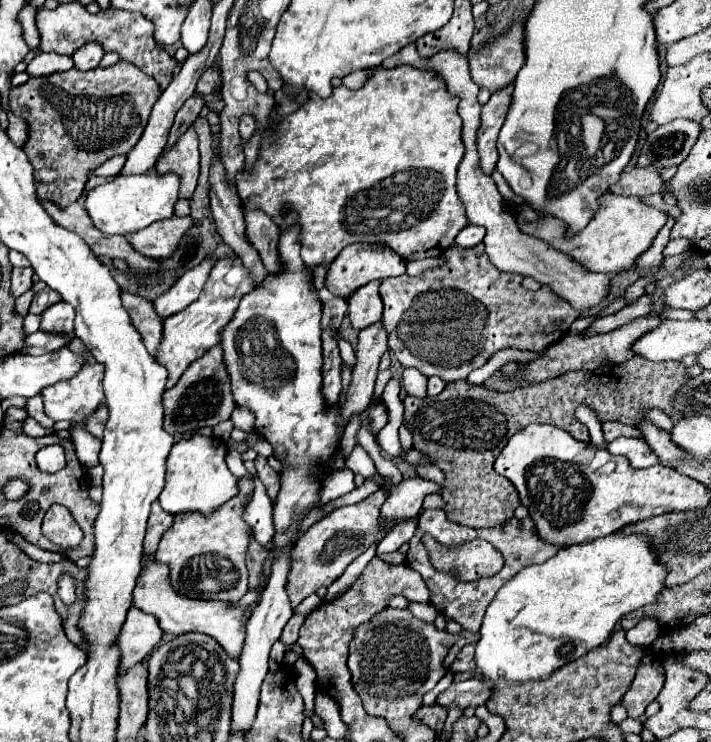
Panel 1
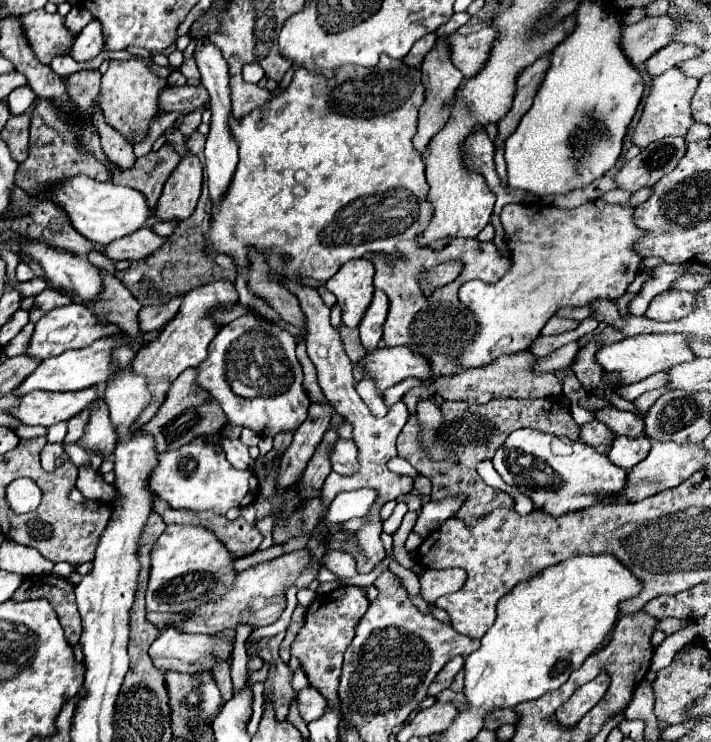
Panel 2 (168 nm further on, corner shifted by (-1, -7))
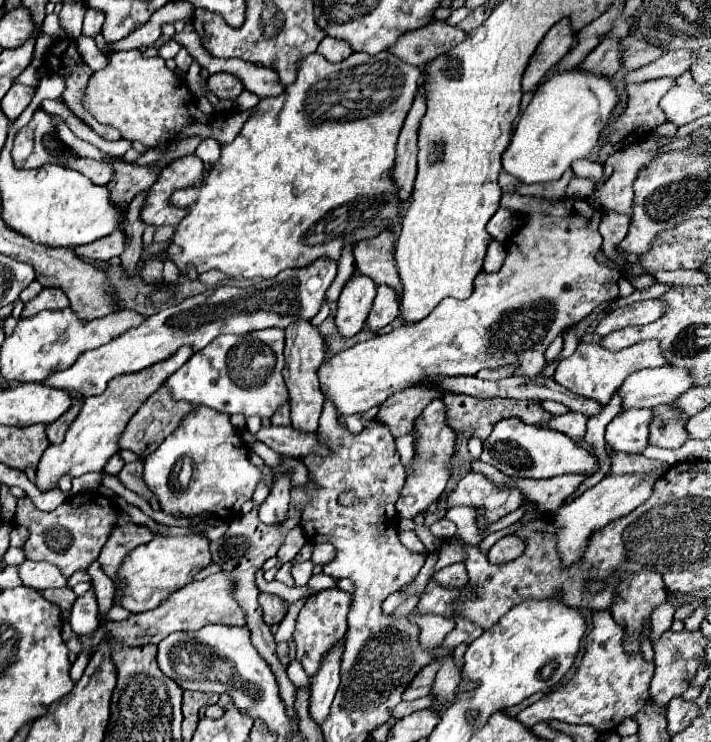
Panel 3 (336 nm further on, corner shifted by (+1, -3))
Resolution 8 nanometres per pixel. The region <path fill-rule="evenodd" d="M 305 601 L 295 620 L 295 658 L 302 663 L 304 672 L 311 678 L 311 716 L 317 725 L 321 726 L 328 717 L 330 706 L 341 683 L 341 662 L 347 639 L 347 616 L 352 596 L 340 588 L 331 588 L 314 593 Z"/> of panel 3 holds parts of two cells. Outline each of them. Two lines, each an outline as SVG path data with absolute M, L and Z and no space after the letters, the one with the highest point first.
M340 588L326 589L308 596L304 606L299 609L295 620L293 641L297 648L296 659L302 663L304 672L312 678L321 664L321 659L327 654L333 643L347 636L347 616L352 596Z
M347 636L333 643L333 647L321 659L320 667L311 678L311 716L321 726L336 696L341 683L341 662L345 650Z

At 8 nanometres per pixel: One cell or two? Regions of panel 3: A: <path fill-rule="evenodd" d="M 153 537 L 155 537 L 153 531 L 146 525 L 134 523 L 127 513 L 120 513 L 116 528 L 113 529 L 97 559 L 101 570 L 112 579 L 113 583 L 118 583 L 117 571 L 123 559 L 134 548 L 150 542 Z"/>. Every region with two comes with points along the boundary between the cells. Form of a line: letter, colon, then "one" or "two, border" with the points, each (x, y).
A: one

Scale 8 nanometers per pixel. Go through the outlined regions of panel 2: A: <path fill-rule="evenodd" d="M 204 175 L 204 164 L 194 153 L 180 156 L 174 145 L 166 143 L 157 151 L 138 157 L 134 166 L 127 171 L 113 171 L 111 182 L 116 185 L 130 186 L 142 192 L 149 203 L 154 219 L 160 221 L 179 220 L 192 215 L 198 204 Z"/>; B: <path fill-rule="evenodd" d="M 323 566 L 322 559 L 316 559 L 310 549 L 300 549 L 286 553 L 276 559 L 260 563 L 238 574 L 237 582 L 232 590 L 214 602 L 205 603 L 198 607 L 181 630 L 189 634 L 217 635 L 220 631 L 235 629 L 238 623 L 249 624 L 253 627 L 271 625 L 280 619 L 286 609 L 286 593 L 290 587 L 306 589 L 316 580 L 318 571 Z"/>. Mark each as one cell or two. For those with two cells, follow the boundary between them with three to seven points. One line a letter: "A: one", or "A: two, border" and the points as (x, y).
A: two, border (182, 156), (167, 176), (153, 212)
B: one

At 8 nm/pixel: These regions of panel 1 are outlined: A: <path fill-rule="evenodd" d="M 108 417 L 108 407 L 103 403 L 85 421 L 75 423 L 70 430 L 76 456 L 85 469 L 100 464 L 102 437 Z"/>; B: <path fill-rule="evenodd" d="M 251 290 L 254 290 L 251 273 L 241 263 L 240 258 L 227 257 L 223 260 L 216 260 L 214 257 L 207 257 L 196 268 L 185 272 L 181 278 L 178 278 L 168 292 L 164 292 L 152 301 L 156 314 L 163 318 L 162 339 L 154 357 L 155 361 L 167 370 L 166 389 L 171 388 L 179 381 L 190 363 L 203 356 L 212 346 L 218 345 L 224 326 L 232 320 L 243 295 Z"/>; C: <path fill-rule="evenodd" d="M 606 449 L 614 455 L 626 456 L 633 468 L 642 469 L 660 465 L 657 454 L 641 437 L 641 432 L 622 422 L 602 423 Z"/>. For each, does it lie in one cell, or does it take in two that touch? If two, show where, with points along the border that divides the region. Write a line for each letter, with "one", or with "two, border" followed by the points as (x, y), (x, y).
A: two, border (82, 422), (83, 426), (91, 434), (101, 439)
B: two, border (216, 260), (208, 272), (207, 279), (199, 295), (183, 309), (163, 319)
C: two, border (641, 439), (620, 436), (606, 443)

